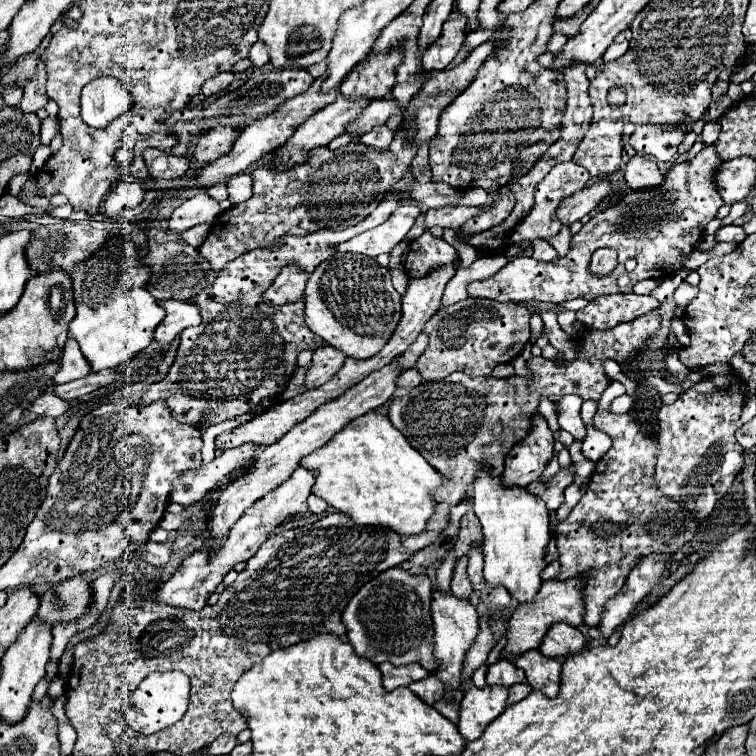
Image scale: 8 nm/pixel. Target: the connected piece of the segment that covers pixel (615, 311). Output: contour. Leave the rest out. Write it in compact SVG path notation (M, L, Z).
M609 294L591 300L577 312L577 320L591 330L607 330L623 322L631 322L645 312L659 308L659 300L639 294Z

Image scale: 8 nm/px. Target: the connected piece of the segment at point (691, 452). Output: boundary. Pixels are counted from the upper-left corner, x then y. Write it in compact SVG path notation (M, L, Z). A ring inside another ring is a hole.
M731 372L727 376L707 376L693 388L685 390L671 406L661 406L659 410L659 458L655 470L657 488L671 498L681 498L687 510L697 512L697 520L705 520L717 500L721 500L735 476L743 470L743 448L735 440L735 430L741 428L741 410L745 396L739 390L739 378Z

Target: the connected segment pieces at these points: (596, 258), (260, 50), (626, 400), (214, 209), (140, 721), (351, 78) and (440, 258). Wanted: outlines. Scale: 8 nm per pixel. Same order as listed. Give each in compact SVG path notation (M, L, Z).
M600 248L593 254L589 270L592 274L608 276L617 266L617 251L613 248Z
M255 42L251 46L251 52L249 52L249 58L255 66L265 66L269 62L269 50L267 46L263 46L263 42Z
M623 394L615 398L610 406L610 410L614 414L627 413L635 403L636 397Z
M201 192L201 194L195 194L193 198L185 200L179 208L175 208L167 226L171 232L181 234L181 232L185 232L197 224L213 222L219 214L221 214L219 202L215 202L205 192Z
M169 670L169 672L155 672L149 674L141 686L135 690L133 694L133 702L131 706L127 706L123 710L127 724L139 732L139 734L155 734L175 722L179 722L187 710L189 704L189 678L179 672L179 670Z
M395 50L389 54L369 54L367 60L355 66L355 70L343 80L341 94L345 98L369 98L369 100L383 100L391 96L391 88L395 86L395 66L401 62L403 50Z
M425 230L417 240L411 242L411 250L405 262L405 272L411 278L419 278L441 264L455 262L455 258L457 254L451 244L447 244L443 238L435 238L429 230Z

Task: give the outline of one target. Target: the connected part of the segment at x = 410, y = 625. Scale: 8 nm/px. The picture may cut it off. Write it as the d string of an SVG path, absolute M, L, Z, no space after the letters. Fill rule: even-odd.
M391 568L383 574L379 574L377 578L373 578L371 582L367 582L347 604L345 612L343 612L343 624L347 628L347 640L349 644L355 648L355 652L367 660L371 660L373 664L381 664L381 662L391 662L395 666L401 664L411 664L417 662L423 668L427 668L429 672L437 670L437 662L433 656L433 634L431 634L431 596L433 584L431 580L421 574L421 576L411 576L409 572L405 572L403 568Z

